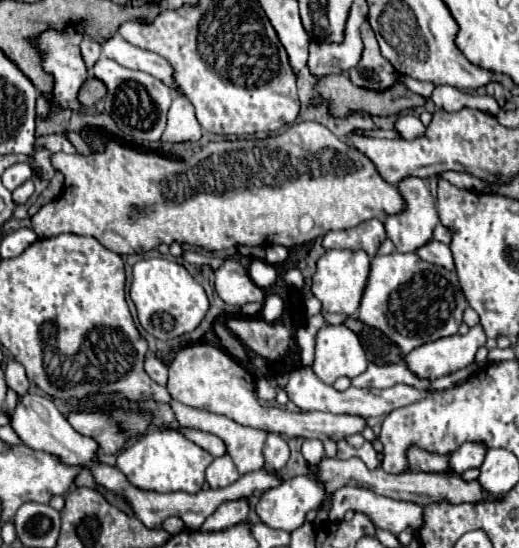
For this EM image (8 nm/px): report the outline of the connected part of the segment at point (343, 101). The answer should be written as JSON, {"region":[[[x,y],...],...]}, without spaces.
{"region":[[[341,73],[341,75],[327,75],[317,83],[317,91],[321,97],[325,97],[329,101],[329,109],[333,115],[341,117],[345,115],[349,109],[357,109],[363,113],[371,113],[371,115],[393,115],[393,113],[401,113],[405,109],[413,109],[413,107],[421,107],[425,105],[425,97],[415,95],[413,91],[409,91],[401,81],[397,81],[391,89],[385,89],[383,93],[375,93],[373,89],[359,89],[357,85],[351,83],[351,79]]]}

